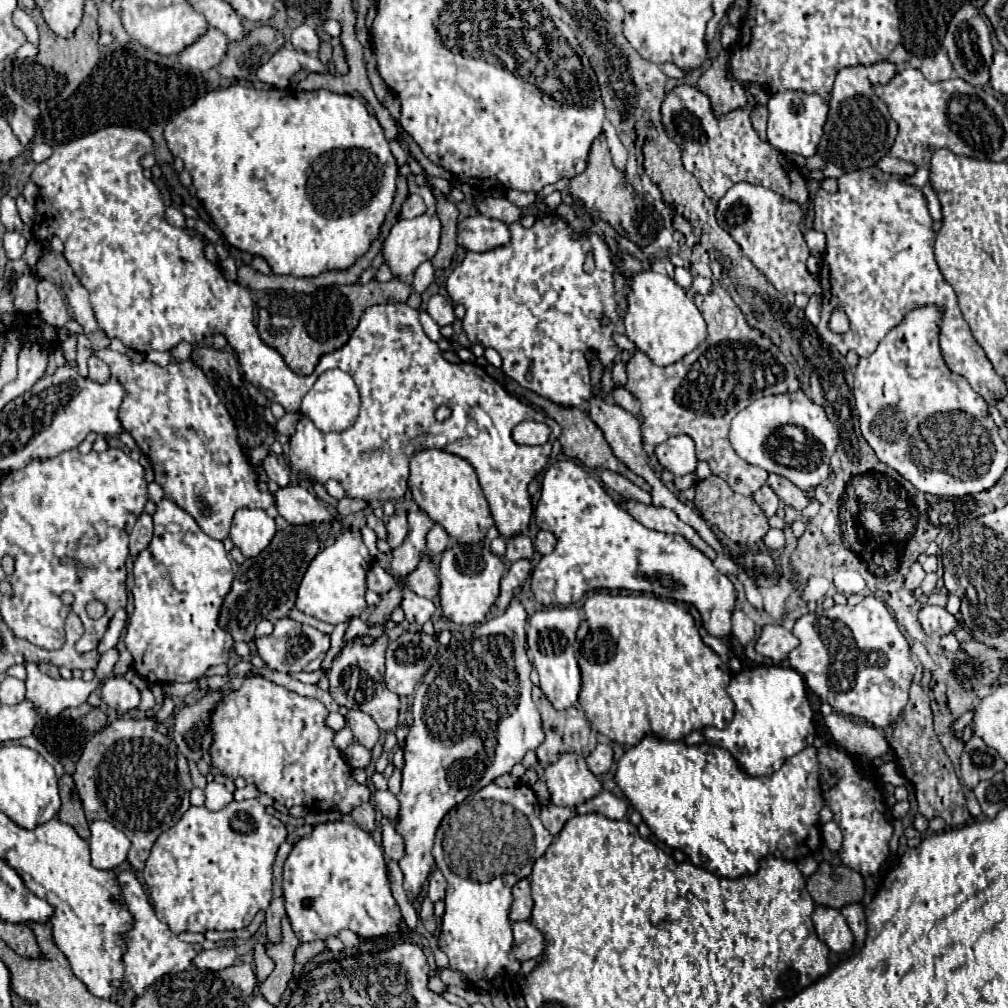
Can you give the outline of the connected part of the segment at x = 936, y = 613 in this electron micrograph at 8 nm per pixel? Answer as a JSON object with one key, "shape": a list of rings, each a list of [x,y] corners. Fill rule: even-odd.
{"shape":[[[924,605],[922,611],[918,613],[918,621],[924,627],[926,635],[928,633],[948,635],[960,627],[960,621],[954,615],[950,615],[944,607],[938,605]]]}

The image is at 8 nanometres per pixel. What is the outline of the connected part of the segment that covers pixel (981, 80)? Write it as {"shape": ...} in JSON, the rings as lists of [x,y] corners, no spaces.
{"shape":[[[964,5],[958,9],[956,17],[952,19],[952,25],[948,25],[948,33],[944,37],[944,47],[948,51],[956,77],[964,79],[966,83],[970,83],[974,87],[984,87],[988,83],[994,49],[992,49],[992,41],[990,41],[990,29],[988,29],[986,21],[982,19],[982,15],[978,13],[978,9],[974,9],[972,5]]]}

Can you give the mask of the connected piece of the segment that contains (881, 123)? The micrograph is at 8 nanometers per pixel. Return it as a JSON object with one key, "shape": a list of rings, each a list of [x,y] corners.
{"shape":[[[888,61],[872,67],[846,67],[836,75],[834,91],[828,101],[830,111],[824,125],[824,135],[818,143],[818,155],[824,159],[824,169],[810,171],[808,179],[822,181],[824,177],[840,177],[856,169],[868,169],[890,153],[898,135],[898,125],[890,117],[884,101],[874,93],[874,87],[890,83],[894,75],[896,67]]]}

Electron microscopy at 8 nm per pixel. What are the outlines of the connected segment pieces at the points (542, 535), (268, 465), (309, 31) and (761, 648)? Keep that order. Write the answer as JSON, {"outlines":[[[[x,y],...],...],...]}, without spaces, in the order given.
{"outlines":[[[[540,531],[538,535],[536,535],[536,551],[540,553],[540,555],[546,555],[546,553],[552,553],[552,549],[554,549],[554,545],[556,545],[556,537],[550,533],[550,531]]],[[[270,453],[266,459],[264,459],[262,469],[266,471],[268,479],[270,479],[270,481],[274,481],[278,487],[288,487],[288,485],[292,483],[288,469],[284,469],[284,467],[278,463],[278,459],[276,459],[272,453]]],[[[298,25],[294,31],[292,31],[292,45],[296,49],[304,49],[306,53],[316,53],[320,49],[320,39],[316,35],[316,31],[308,25]]],[[[766,625],[756,641],[756,653],[770,657],[774,663],[782,663],[788,659],[788,653],[798,647],[798,643],[800,641],[794,633],[786,631],[782,625]]]]}

